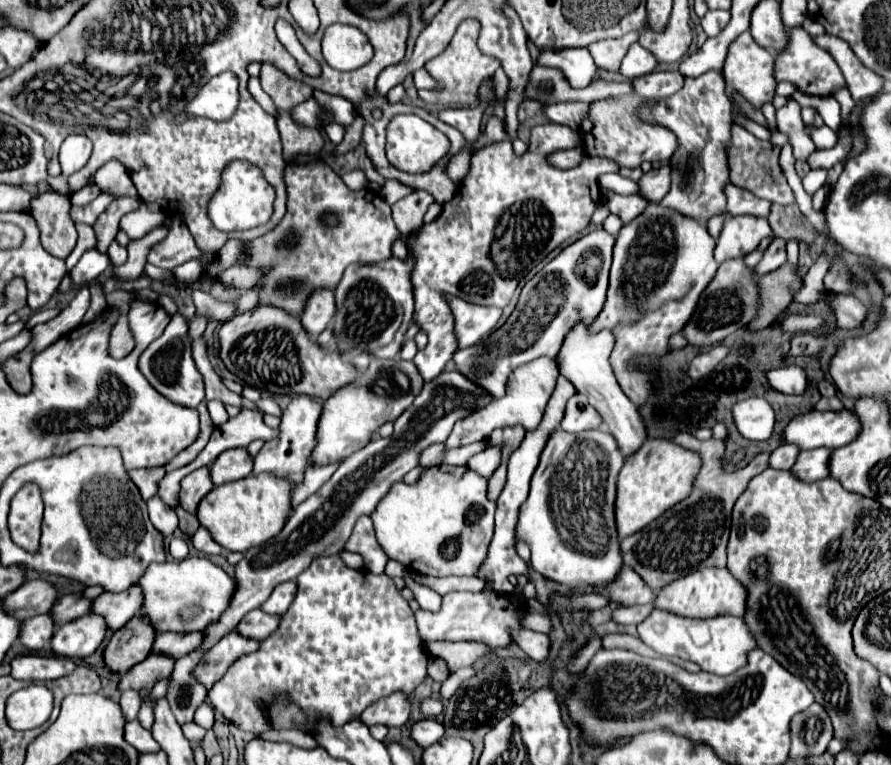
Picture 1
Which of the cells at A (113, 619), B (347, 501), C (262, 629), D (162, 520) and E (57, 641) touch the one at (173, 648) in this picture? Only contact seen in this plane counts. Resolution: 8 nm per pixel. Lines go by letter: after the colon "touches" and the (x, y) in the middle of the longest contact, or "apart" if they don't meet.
A: apart
B: touches (193, 649)
C: apart
D: apart
E: apart

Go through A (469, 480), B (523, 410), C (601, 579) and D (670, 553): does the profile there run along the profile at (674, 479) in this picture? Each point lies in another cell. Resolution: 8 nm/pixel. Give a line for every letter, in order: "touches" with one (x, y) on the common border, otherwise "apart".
A: apart
B: apart
C: touches (615, 499)
D: touches (680, 500)

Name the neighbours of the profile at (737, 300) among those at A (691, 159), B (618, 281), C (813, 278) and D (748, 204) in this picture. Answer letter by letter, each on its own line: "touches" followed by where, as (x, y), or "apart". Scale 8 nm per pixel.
A: apart
B: touches (699, 297)
C: apart
D: apart

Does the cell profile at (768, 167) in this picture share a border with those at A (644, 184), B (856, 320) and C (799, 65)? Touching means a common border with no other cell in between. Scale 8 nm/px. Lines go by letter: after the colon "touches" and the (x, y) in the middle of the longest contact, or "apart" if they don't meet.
A: apart
B: apart
C: apart

